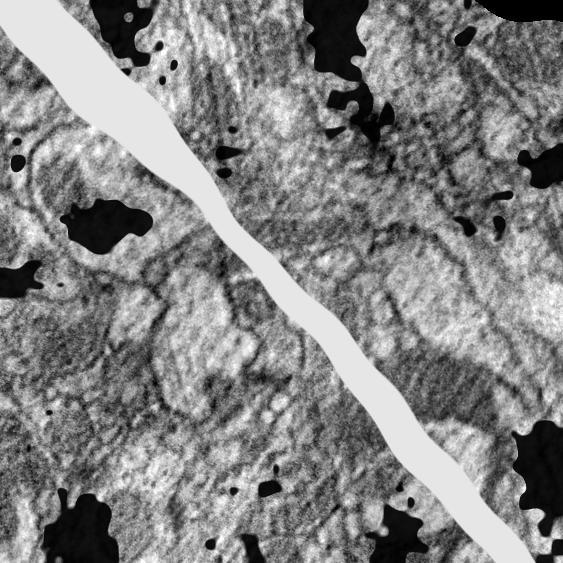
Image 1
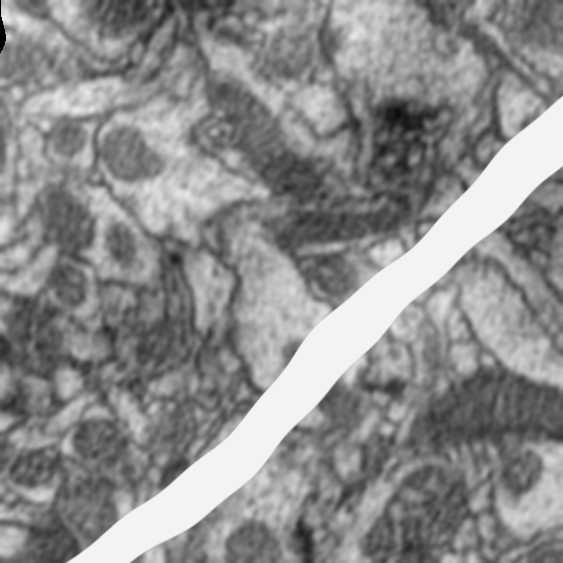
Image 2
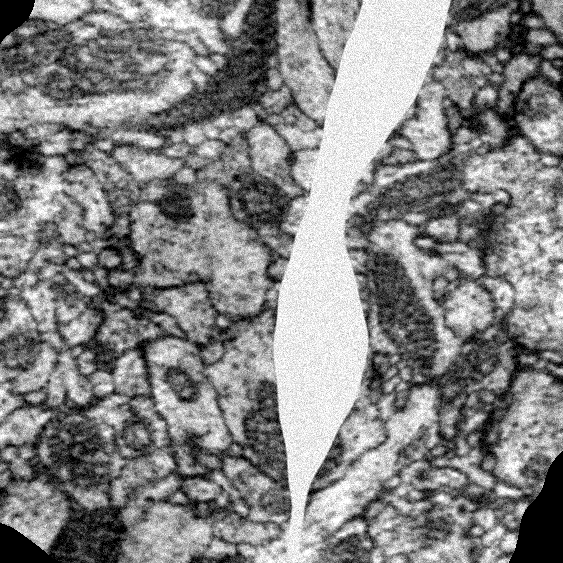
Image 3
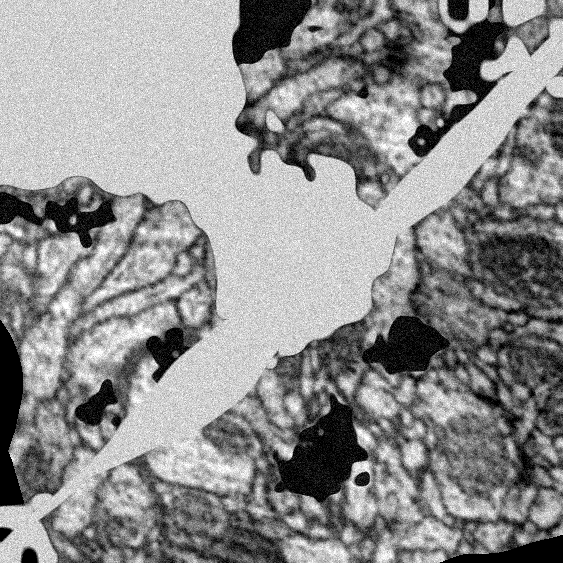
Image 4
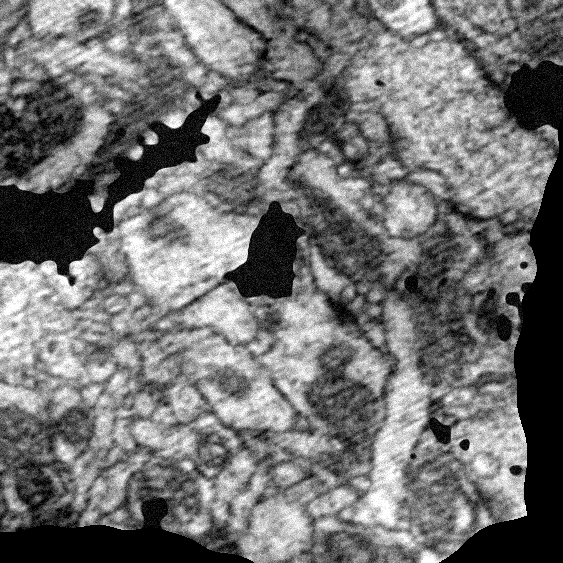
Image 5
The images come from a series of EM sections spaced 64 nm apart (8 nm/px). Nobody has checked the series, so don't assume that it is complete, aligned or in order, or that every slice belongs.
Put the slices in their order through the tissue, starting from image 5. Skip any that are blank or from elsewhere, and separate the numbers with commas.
5, 3, 2, 1, 4

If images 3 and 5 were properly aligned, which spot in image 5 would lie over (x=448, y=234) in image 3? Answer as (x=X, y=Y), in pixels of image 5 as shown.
(x=360, y=150)

